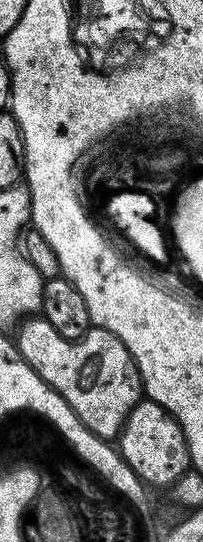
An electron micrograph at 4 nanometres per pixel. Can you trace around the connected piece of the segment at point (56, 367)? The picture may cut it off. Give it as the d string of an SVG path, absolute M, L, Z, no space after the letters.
M32 316L18 327L17 345L19 355L23 357L55 391L63 397L65 404L85 424L104 440L118 439L123 431L129 412L144 397L143 381L139 378L139 369L125 344L107 330L92 328L78 342L65 340L41 316Z

